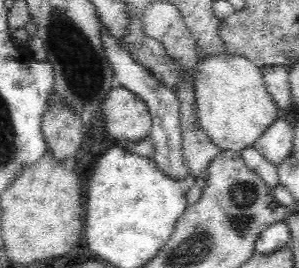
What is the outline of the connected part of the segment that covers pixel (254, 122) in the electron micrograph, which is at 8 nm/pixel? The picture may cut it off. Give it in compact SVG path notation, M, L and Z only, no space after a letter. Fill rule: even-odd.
M220 53L206 57L196 67L196 105L198 123L202 131L214 141L220 151L240 153L254 147L254 143L280 119L280 109L272 101L262 69L248 57L236 57Z

